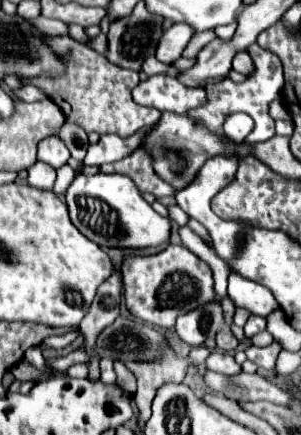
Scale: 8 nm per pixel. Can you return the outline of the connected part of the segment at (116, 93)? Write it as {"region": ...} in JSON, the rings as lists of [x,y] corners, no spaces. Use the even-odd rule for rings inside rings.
{"region":[[[49,37],[49,43],[53,49],[63,55],[67,63],[67,73],[61,75],[61,79],[25,79],[23,83],[37,85],[47,93],[47,97],[57,103],[67,119],[73,119],[73,123],[81,123],[87,133],[95,131],[99,135],[105,133],[117,133],[121,137],[129,137],[141,127],[155,125],[161,117],[161,111],[153,107],[137,105],[131,97],[131,91],[139,83],[139,73],[131,69],[117,67],[107,61],[105,55],[99,55],[91,47],[75,41],[73,37]]]}

